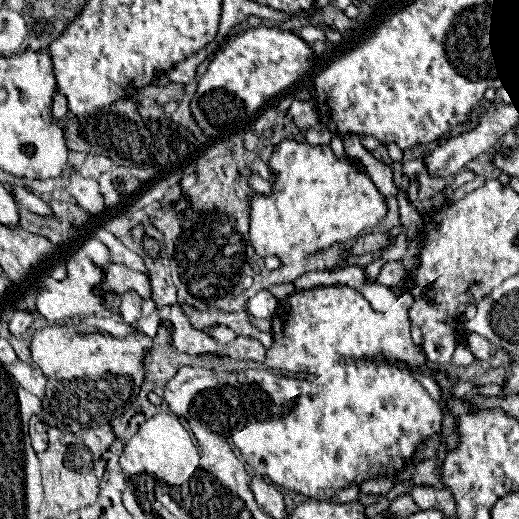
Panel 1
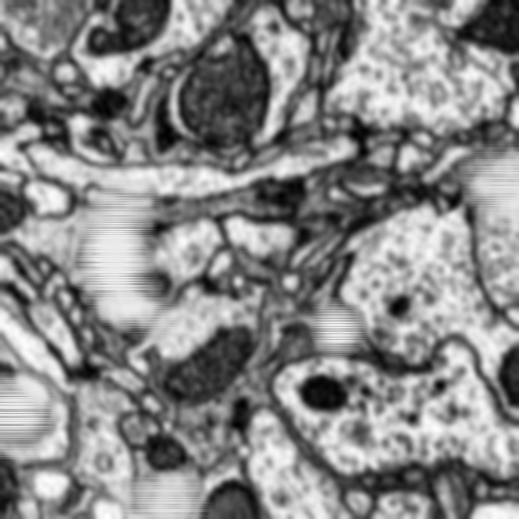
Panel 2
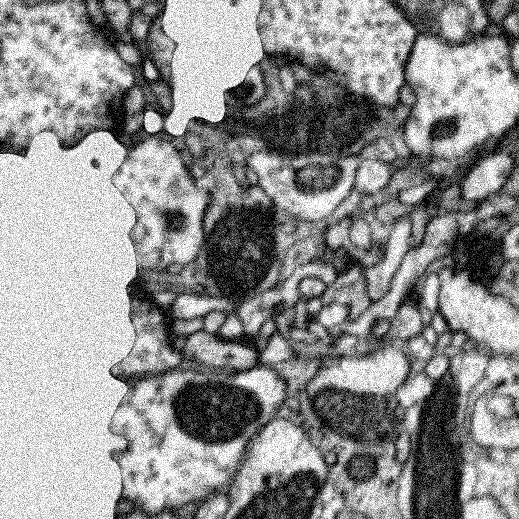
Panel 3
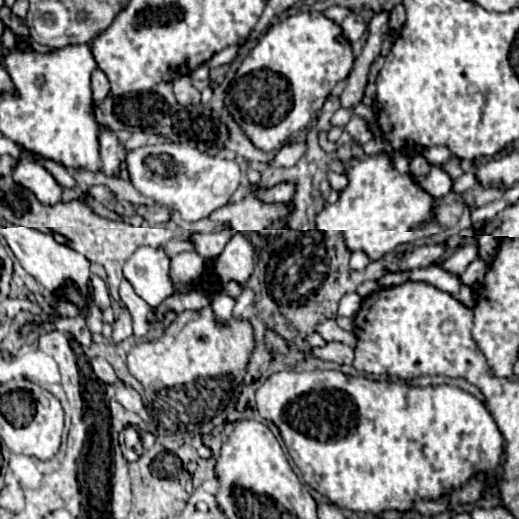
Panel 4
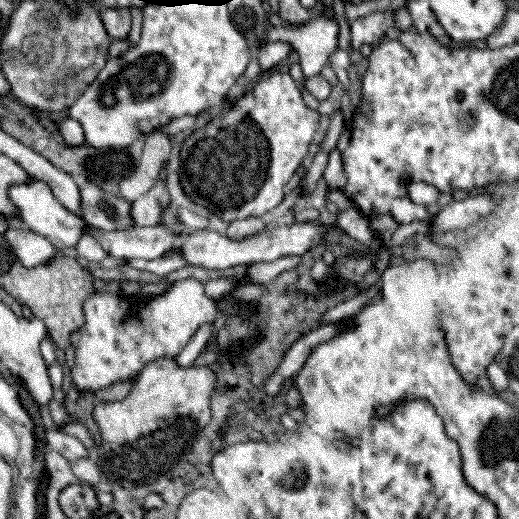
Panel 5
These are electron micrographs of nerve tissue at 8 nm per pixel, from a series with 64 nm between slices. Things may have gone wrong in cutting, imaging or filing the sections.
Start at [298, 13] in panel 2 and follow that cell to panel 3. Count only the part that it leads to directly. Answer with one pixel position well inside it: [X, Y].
[138, 27]

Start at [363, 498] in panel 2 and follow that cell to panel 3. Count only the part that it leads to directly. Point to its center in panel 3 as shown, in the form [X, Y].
[207, 518]

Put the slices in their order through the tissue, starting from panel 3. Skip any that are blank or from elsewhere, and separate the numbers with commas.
3, 1, 4, 5, 2

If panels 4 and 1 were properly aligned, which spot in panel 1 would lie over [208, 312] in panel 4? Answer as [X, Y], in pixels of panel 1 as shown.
[119, 303]

